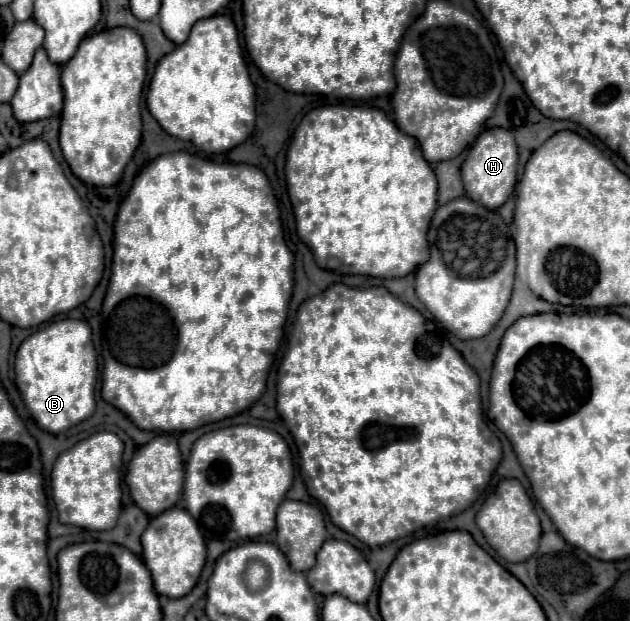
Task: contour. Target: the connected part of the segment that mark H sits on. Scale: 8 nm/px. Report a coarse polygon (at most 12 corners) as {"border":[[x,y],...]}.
{"border":[[482,131],[462,163],[466,195],[488,209],[514,193],[512,133]]}

